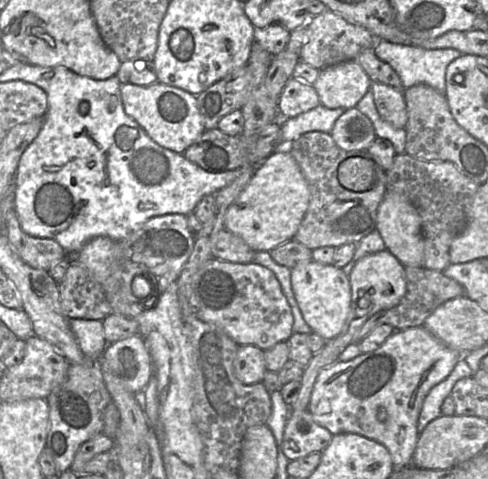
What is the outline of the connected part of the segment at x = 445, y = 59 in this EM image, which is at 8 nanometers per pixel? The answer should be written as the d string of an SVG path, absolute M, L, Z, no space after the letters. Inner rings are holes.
M377 38L376 56L398 74L404 89L428 85L445 95L447 66L462 53L453 48L425 49Z

